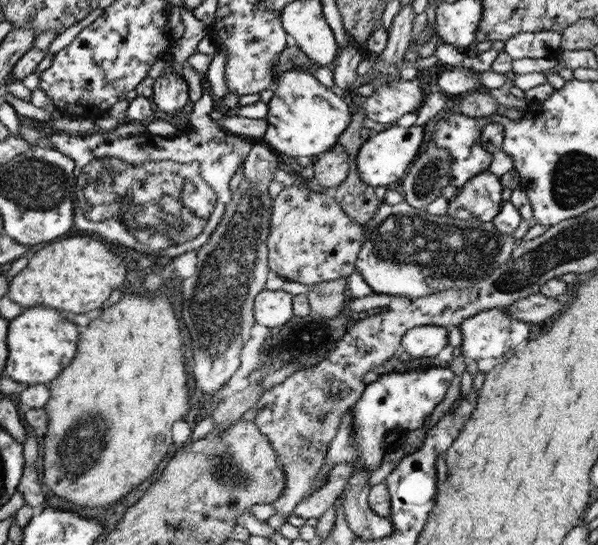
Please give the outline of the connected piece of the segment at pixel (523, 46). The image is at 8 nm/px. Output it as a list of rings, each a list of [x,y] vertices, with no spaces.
[[[539,31],[535,33],[519,33],[505,42],[503,53],[507,53],[513,60],[524,59],[549,59],[558,61],[563,54],[561,49],[562,33],[557,31]]]

